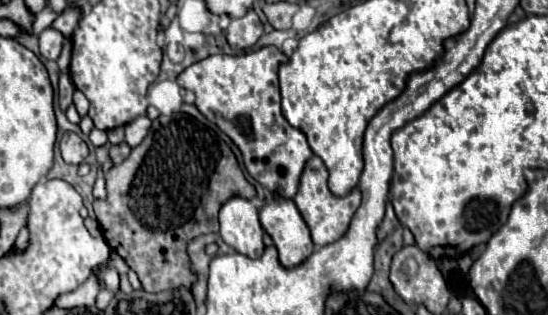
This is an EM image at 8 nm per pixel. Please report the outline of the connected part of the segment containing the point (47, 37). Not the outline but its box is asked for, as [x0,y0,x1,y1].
[39,28,63,60]

